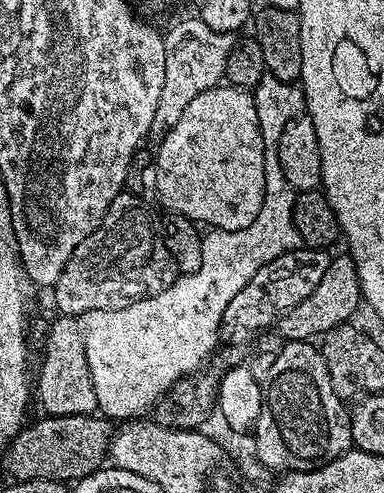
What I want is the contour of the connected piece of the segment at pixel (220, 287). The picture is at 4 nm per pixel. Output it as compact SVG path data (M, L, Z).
M266 72L251 93L265 145L265 199L256 220L242 230L210 229L209 235L202 237L199 270L181 274L163 292L125 306L114 305L80 315L97 408L110 420L133 420L144 415L141 414L144 410L152 411L180 378L200 371L202 354L218 349L227 304L231 304L242 288L247 288L247 280L251 280L259 268L275 260L282 250L300 242L293 219L295 191L287 184L283 168L279 168L277 141L290 120L306 113L305 91L296 81L284 82Z

